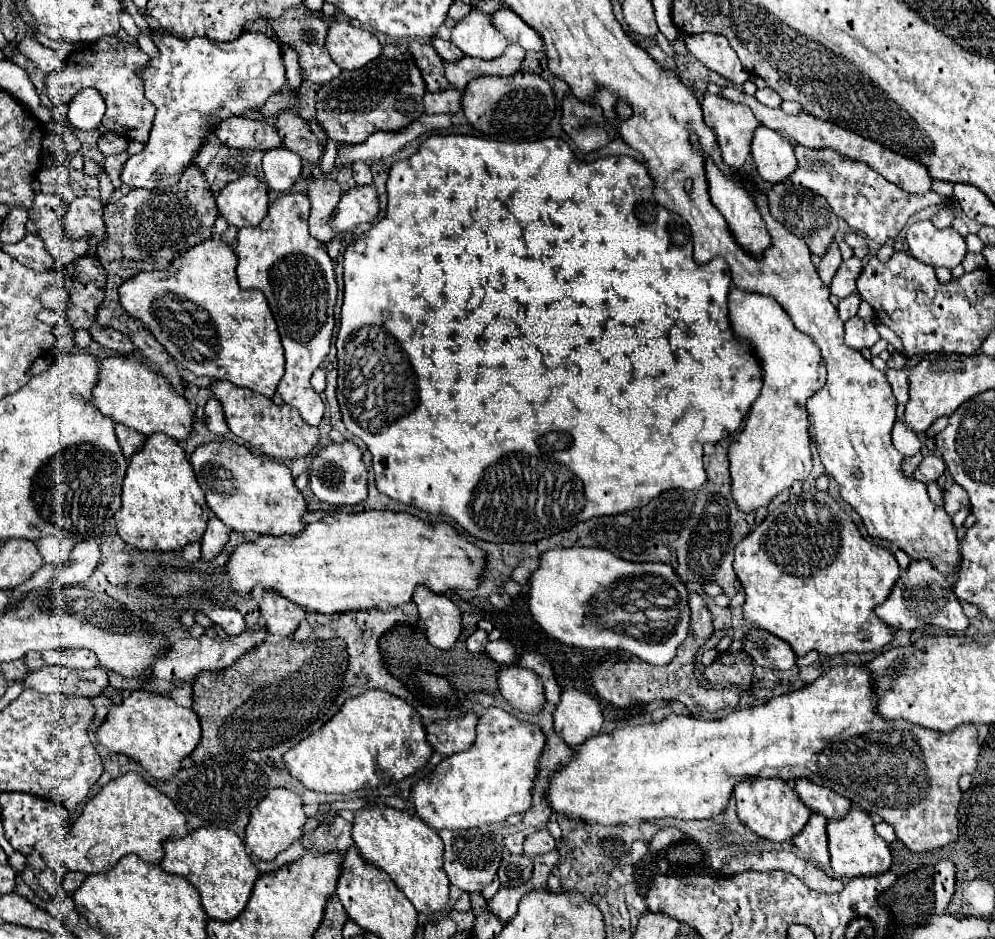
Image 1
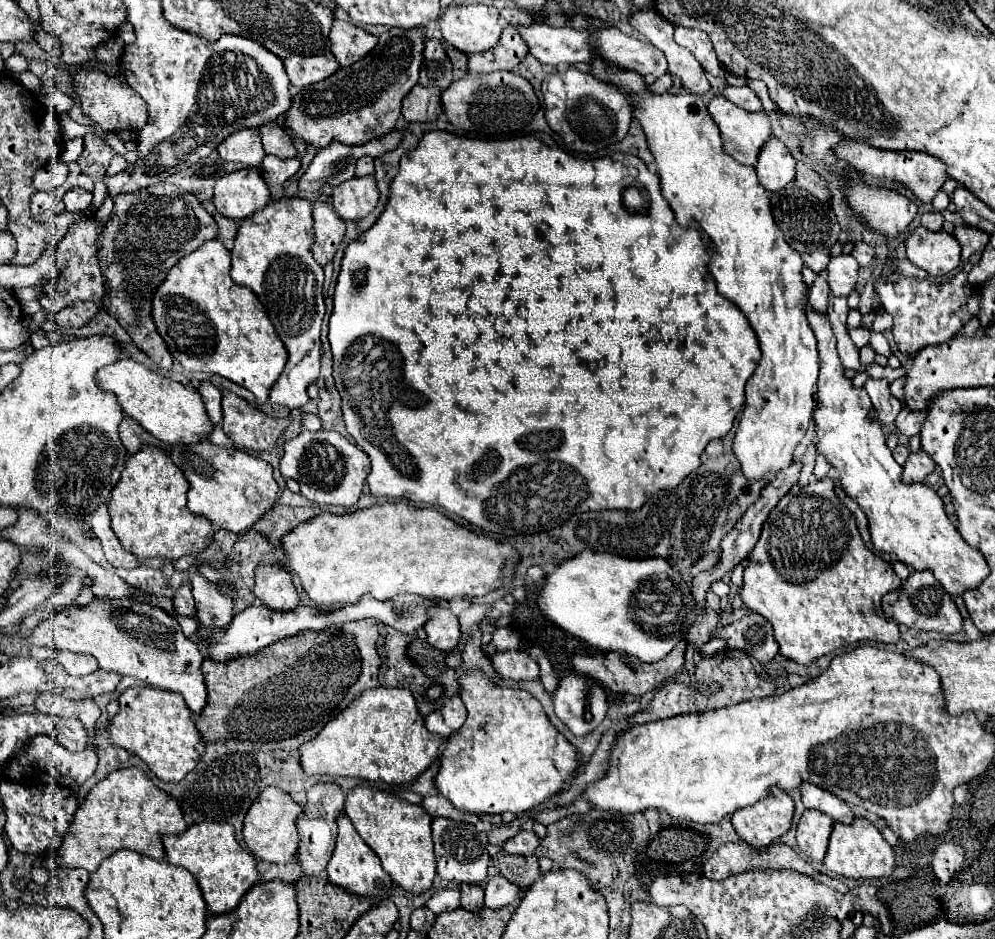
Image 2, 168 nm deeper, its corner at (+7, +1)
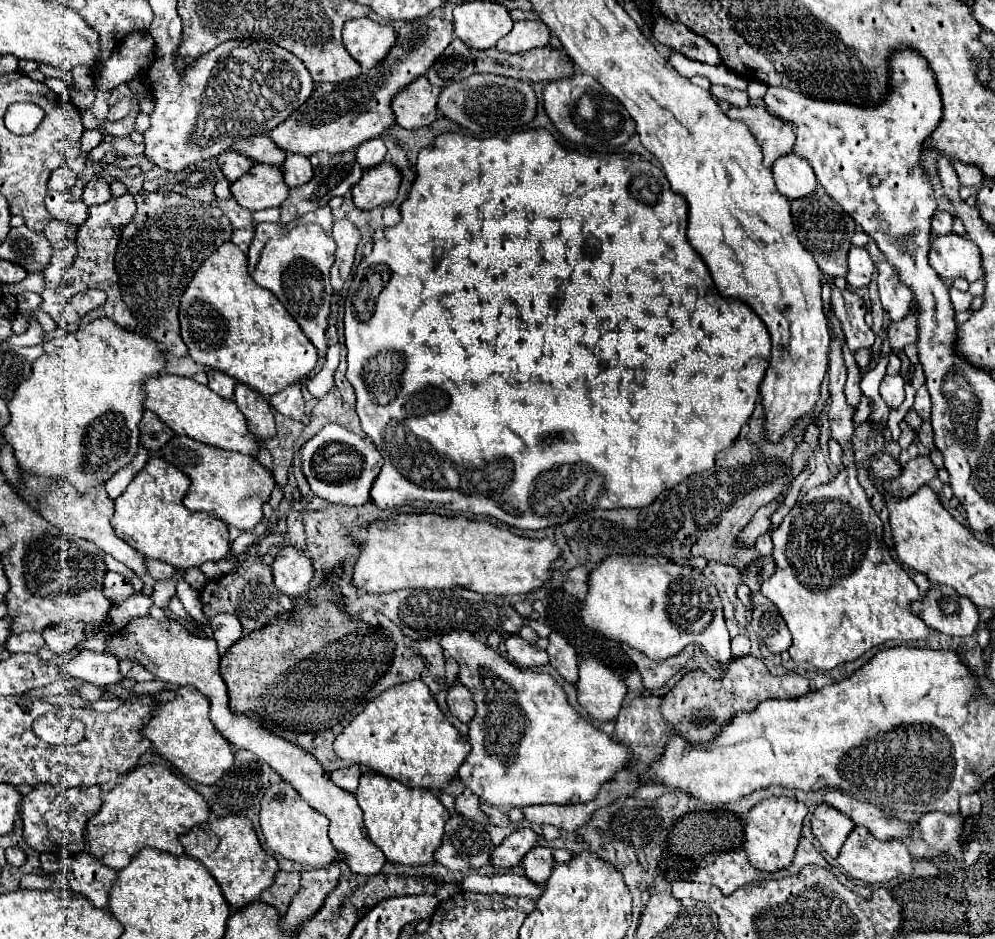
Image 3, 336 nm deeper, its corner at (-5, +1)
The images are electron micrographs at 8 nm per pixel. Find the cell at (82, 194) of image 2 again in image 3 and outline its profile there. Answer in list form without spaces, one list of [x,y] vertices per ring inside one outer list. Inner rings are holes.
[[[98,179],[86,183],[84,193],[82,193],[82,201],[84,201],[88,207],[92,207],[92,205],[102,205],[102,203],[106,203],[108,199],[110,199],[110,187],[108,187],[108,183],[98,181]]]

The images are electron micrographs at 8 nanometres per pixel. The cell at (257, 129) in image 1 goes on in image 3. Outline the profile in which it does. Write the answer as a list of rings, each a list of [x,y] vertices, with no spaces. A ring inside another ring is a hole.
[[[230,149],[224,151],[222,155],[218,155],[216,159],[230,183],[236,181],[238,177],[242,177],[254,165],[254,163],[250,163],[250,159],[246,159],[244,155],[238,155],[238,151],[230,151]]]

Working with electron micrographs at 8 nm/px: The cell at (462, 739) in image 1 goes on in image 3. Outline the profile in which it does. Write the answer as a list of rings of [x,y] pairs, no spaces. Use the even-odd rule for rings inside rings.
[[[454,683],[452,689],[448,691],[446,697],[448,703],[448,711],[452,717],[456,717],[460,723],[470,723],[474,713],[476,713],[476,705],[472,699],[472,693],[462,685],[462,683]]]

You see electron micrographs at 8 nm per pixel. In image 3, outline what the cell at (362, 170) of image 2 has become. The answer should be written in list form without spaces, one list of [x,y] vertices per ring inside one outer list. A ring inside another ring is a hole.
[[[370,139],[368,143],[362,143],[362,147],[356,149],[356,159],[362,165],[362,169],[370,169],[386,159],[386,147],[382,139]]]

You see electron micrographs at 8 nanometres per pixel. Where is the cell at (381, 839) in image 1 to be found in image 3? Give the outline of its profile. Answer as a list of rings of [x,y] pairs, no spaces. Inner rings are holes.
[[[376,773],[360,777],[356,799],[364,811],[364,825],[370,839],[384,851],[388,861],[412,867],[434,863],[434,849],[442,845],[444,817],[450,817],[450,813],[432,791],[406,787]]]

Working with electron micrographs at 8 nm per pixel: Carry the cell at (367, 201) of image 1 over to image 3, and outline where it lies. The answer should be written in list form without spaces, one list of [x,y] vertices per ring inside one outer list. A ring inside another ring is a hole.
[[[380,163],[366,169],[362,179],[352,187],[354,205],[362,211],[370,211],[392,203],[396,199],[400,179],[400,171],[392,163]]]

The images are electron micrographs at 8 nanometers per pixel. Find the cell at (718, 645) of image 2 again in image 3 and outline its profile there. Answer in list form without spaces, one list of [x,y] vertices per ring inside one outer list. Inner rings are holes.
[[[610,555],[610,559],[602,559],[588,575],[588,591],[578,611],[588,629],[618,643],[628,643],[654,661],[674,657],[686,645],[702,647],[722,665],[732,659],[716,587],[702,571],[694,567],[684,569],[662,555]]]

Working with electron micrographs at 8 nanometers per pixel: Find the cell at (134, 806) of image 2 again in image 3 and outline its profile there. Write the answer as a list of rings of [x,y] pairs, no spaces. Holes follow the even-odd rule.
[[[138,765],[122,779],[122,783],[102,797],[102,807],[86,825],[84,851],[114,871],[124,869],[144,847],[182,855],[184,849],[178,837],[206,819],[206,801],[180,777],[164,765]]]

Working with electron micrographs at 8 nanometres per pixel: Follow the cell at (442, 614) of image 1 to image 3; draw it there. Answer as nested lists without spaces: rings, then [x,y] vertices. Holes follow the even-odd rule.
[[[452,631],[440,641],[443,652],[460,665],[458,679],[474,693],[476,715],[470,721],[468,741],[472,745],[464,763],[458,769],[462,783],[476,793],[484,803],[494,807],[528,807],[544,803],[586,803],[592,801],[602,787],[610,781],[618,769],[622,769],[630,757],[628,747],[616,743],[606,733],[586,723],[566,701],[562,687],[548,675],[530,669],[518,669],[498,651],[482,645],[474,633]]]

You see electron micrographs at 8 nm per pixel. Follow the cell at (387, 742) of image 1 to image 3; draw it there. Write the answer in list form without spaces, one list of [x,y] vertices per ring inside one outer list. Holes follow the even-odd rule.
[[[408,681],[372,699],[336,737],[334,751],[338,759],[364,765],[408,787],[436,791],[456,777],[458,767],[470,751],[470,743],[438,709],[428,687],[422,681]]]

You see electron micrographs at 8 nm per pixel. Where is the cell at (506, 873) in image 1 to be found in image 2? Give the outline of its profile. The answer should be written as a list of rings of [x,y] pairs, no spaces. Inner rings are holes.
[[[498,851],[492,857],[492,865],[502,877],[518,885],[522,891],[526,891],[540,877],[536,855],[510,855],[506,851]]]

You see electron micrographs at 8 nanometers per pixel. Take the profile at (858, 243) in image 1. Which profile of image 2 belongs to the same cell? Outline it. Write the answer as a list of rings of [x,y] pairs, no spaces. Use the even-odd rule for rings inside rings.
[[[856,243],[852,255],[854,255],[854,259],[858,261],[860,267],[870,267],[872,265],[872,259],[876,257],[874,249],[870,245],[866,245],[866,243]]]

